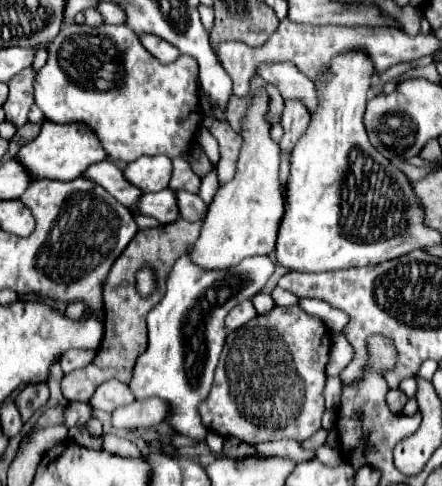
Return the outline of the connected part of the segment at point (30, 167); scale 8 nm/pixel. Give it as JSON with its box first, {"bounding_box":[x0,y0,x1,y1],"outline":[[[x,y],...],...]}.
{"bounding_box":[16,121,106,181],"outline":[[[52,121],[42,123],[40,135],[32,141],[20,147],[16,161],[26,169],[28,177],[32,181],[42,179],[56,179],[56,181],[72,181],[82,175],[92,163],[98,163],[106,157],[104,149],[100,147],[100,141],[96,139],[96,133],[82,123],[70,123],[70,125],[58,125]]]}

